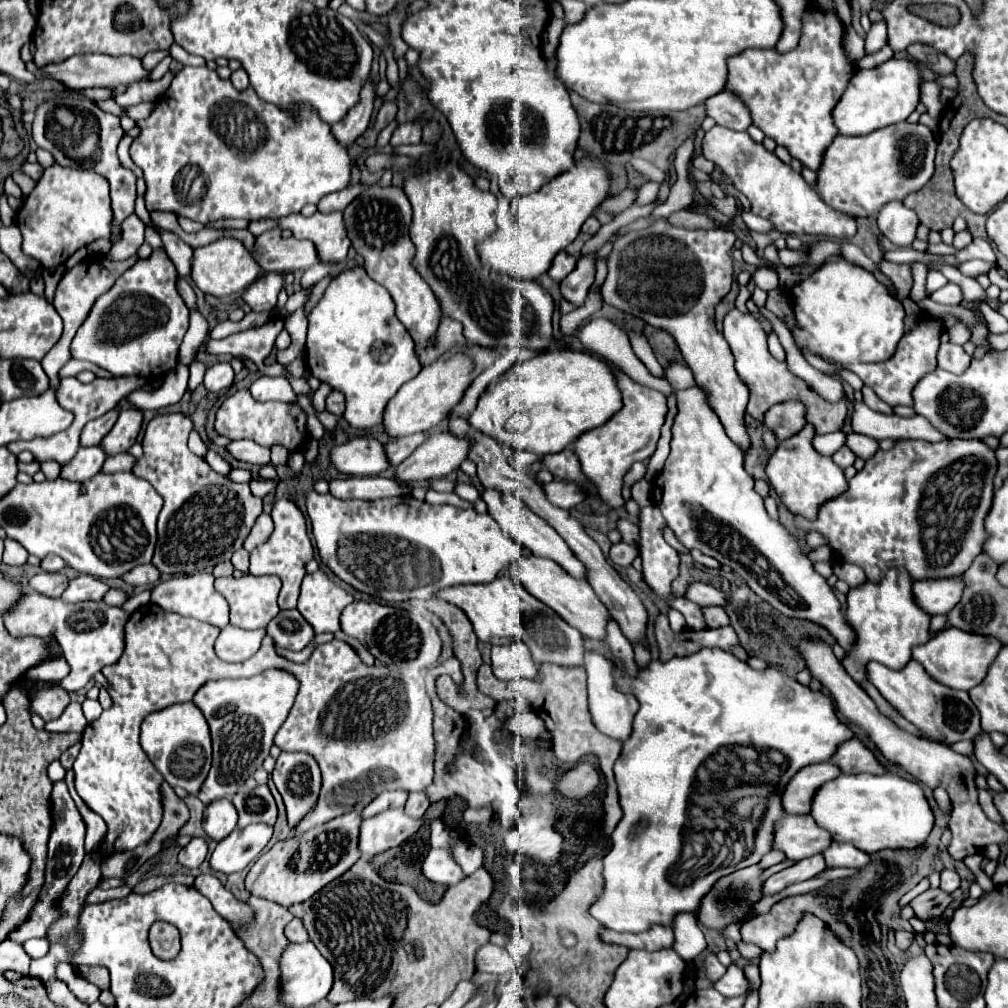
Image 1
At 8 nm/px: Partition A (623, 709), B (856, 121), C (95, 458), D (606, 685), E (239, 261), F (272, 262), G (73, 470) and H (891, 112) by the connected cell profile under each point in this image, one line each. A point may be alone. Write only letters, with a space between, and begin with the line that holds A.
A D
B H
C G
E
F

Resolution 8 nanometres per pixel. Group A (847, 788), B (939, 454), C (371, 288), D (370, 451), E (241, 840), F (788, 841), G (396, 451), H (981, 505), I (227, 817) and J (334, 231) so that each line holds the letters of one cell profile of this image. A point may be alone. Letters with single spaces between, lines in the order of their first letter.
A
B H
C
D
E
F
G
I
J

